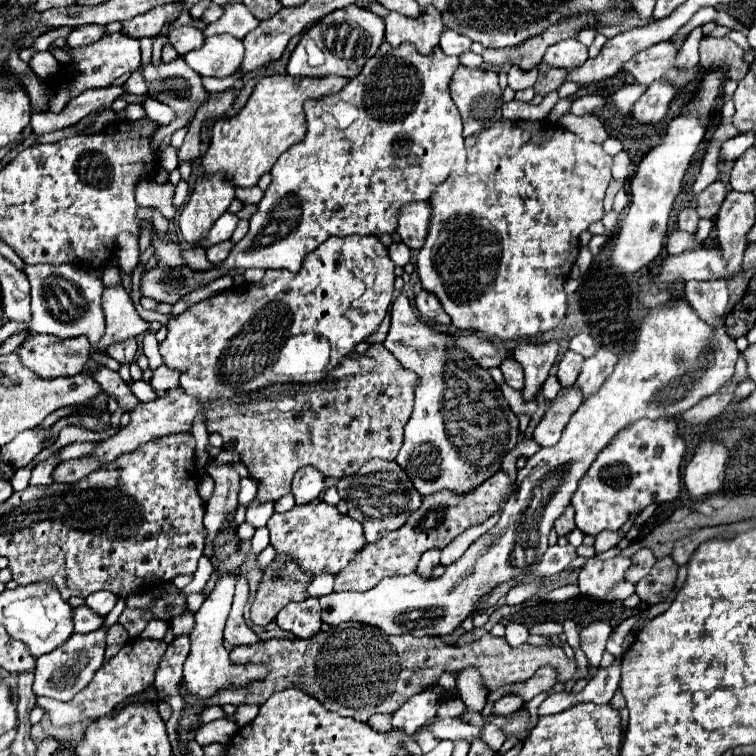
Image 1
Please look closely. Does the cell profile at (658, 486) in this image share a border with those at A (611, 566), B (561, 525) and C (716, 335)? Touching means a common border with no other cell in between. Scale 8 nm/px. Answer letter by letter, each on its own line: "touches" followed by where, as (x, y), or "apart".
A: apart
B: touches (574, 514)
C: touches (609, 443)

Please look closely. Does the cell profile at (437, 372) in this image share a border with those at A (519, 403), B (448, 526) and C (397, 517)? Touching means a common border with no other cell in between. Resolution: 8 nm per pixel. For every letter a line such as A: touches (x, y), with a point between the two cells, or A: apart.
A: touches (506, 400)
B: touches (463, 493)
C: touches (409, 476)

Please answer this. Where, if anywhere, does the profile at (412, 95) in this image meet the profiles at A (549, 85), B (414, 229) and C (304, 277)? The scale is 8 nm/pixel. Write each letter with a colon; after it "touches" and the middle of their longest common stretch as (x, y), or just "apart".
A: apart
B: touches (398, 212)
C: touches (316, 248)

